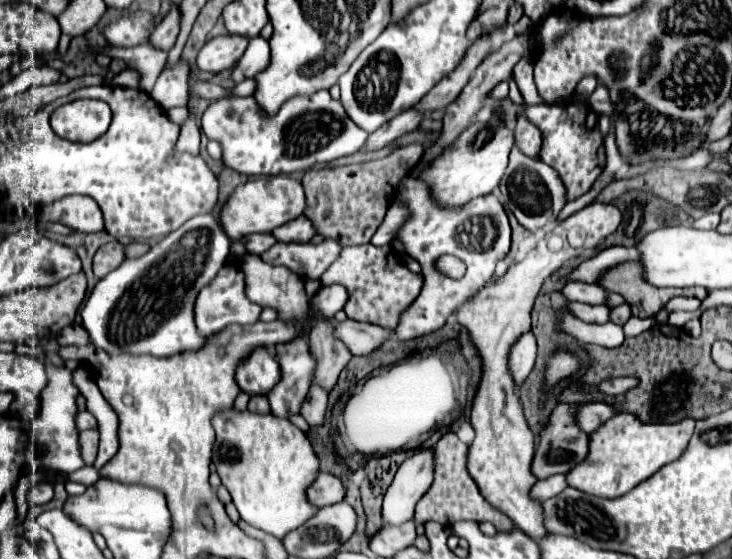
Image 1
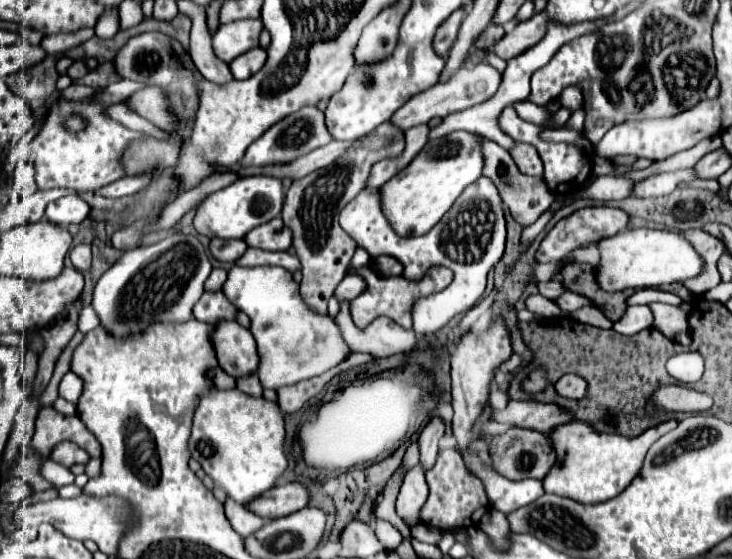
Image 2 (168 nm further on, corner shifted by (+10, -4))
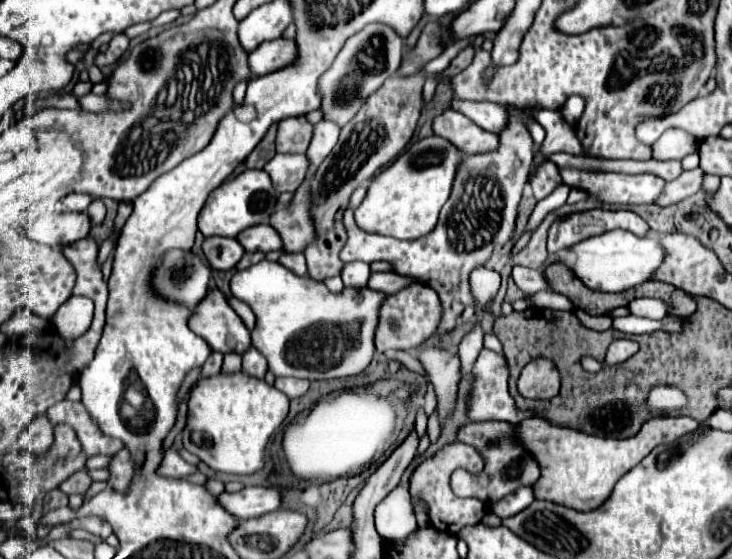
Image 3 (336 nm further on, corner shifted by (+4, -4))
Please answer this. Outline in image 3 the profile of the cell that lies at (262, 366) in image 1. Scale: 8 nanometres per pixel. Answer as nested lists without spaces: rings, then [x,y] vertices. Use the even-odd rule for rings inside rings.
[[[214,288],[206,292],[206,298],[192,308],[188,318],[192,332],[202,336],[212,350],[244,352],[250,346],[250,332],[240,320],[240,316],[228,304],[222,290]]]

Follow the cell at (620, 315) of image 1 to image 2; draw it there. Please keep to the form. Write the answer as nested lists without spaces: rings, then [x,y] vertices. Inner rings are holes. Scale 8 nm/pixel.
[[[584,306],[576,312],[572,312],[574,318],[582,324],[590,324],[590,326],[596,326],[596,328],[612,328],[612,322],[604,316],[604,312],[600,308],[594,308],[594,306]]]

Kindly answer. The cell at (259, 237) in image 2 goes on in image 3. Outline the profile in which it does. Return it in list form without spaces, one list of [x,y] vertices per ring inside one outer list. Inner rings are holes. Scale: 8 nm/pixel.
[[[268,224],[246,228],[246,232],[240,232],[236,236],[236,240],[242,244],[242,248],[246,252],[264,252],[264,254],[268,254],[268,252],[282,250],[278,232],[274,232],[274,228],[270,228]]]

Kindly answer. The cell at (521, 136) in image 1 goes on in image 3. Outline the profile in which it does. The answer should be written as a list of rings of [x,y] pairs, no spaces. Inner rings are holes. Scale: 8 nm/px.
[[[544,162],[536,168],[534,178],[530,180],[532,192],[536,200],[544,200],[556,186],[562,184],[562,176],[560,176],[560,168],[554,162]]]

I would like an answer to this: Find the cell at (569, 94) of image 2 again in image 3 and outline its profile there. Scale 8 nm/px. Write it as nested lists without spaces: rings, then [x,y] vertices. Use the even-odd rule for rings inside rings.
[[[570,96],[570,98],[566,100],[566,104],[562,106],[560,112],[562,112],[564,120],[566,120],[570,126],[574,126],[574,124],[580,120],[580,116],[582,116],[584,106],[586,106],[586,100],[584,100],[582,96]]]

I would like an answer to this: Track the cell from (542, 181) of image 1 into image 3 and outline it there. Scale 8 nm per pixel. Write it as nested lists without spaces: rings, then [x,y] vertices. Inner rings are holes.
[[[452,108],[438,114],[434,118],[432,128],[434,128],[436,136],[446,138],[460,152],[464,152],[468,156],[478,154],[478,152],[488,152],[498,146],[498,134],[482,130],[470,118],[466,118],[462,112],[456,112]]]

